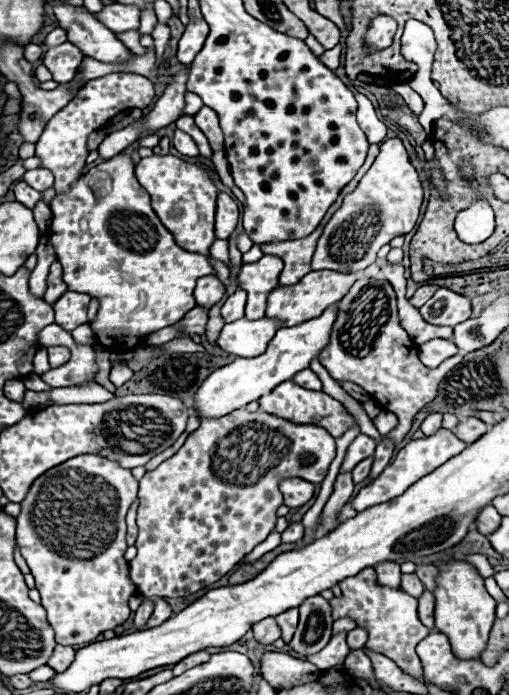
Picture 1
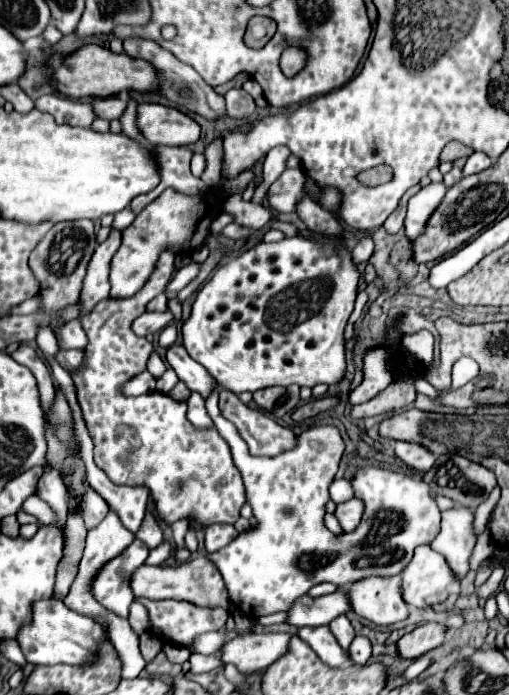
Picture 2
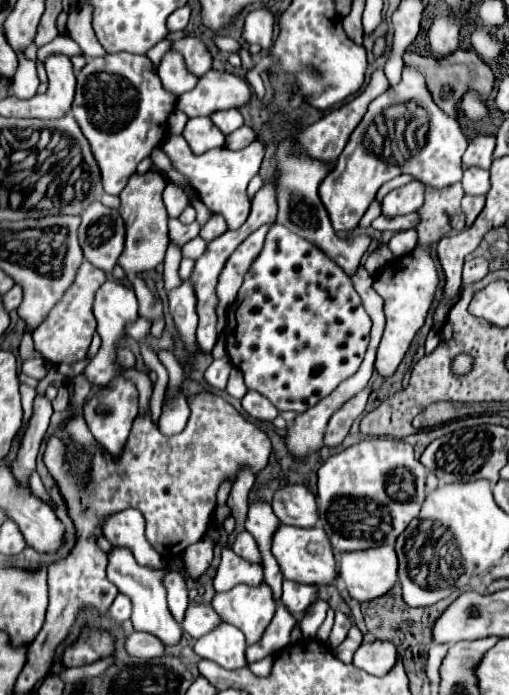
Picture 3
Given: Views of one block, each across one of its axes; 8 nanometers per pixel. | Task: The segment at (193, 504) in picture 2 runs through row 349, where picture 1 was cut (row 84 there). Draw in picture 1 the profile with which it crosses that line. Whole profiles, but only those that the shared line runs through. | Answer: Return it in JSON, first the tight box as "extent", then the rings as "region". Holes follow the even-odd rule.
{"extent":[36,72,154,194],"region":[[[114,72],[86,82],[80,89],[80,94],[76,94],[76,98],[46,124],[46,130],[36,142],[36,156],[40,158],[40,166],[52,170],[56,178],[54,182],[56,194],[70,192],[76,180],[84,174],[82,170],[86,166],[88,156],[88,136],[94,130],[100,130],[110,118],[114,118],[124,110],[148,108],[153,103],[154,97],[154,84],[138,74]]]}

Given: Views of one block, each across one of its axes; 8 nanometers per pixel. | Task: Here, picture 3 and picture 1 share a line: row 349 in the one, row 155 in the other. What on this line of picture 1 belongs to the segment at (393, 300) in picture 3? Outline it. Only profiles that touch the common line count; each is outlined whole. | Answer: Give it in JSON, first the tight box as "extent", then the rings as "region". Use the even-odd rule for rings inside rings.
{"extent":[312,138,424,274],"region":[[[400,138],[384,140],[380,144],[380,154],[376,156],[372,168],[364,174],[358,188],[344,198],[342,208],[326,224],[326,228],[318,240],[314,258],[312,258],[312,270],[336,270],[336,272],[348,274],[348,272],[360,272],[360,270],[368,268],[370,264],[376,262],[376,252],[384,244],[388,244],[396,236],[408,234],[416,226],[422,202],[424,202],[424,188],[422,188],[416,168],[410,164],[410,158],[408,158],[408,152],[406,152],[402,140]]]}

